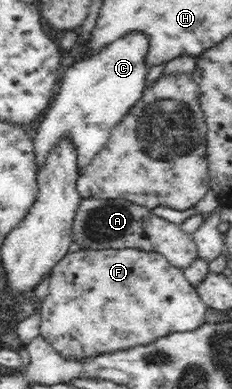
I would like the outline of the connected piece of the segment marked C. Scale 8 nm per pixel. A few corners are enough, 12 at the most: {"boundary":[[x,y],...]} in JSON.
{"boundary":[[130,32],[64,70],[34,135],[78,175],[144,94],[149,39]]}

